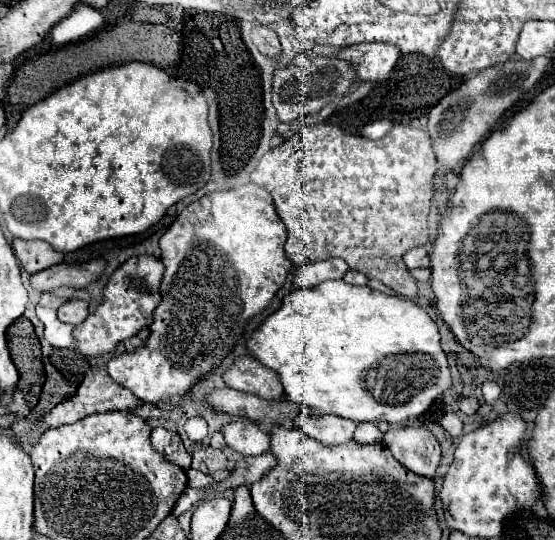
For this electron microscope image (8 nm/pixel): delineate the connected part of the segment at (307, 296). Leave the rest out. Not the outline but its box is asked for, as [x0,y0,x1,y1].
[247,280,453,424]

